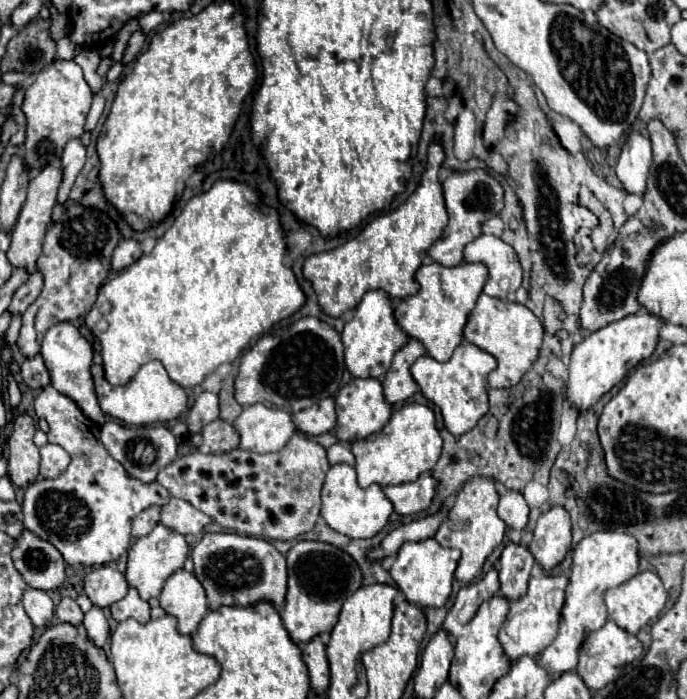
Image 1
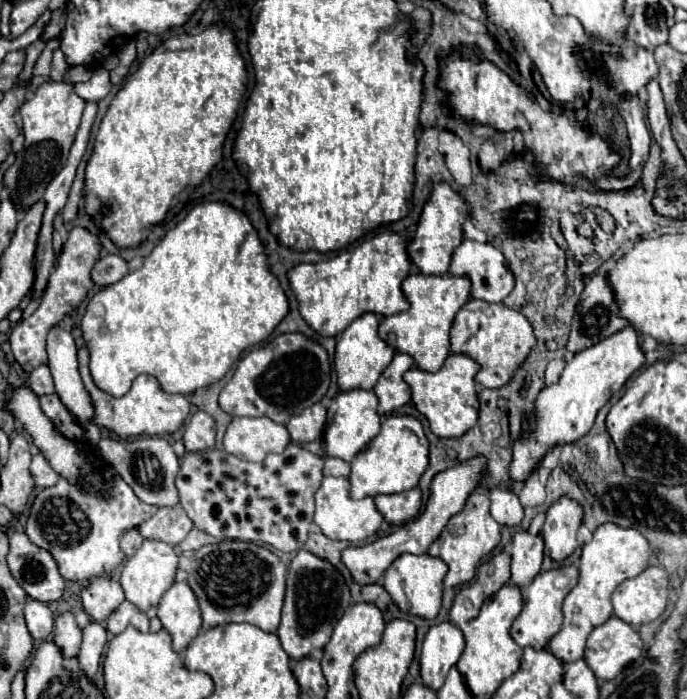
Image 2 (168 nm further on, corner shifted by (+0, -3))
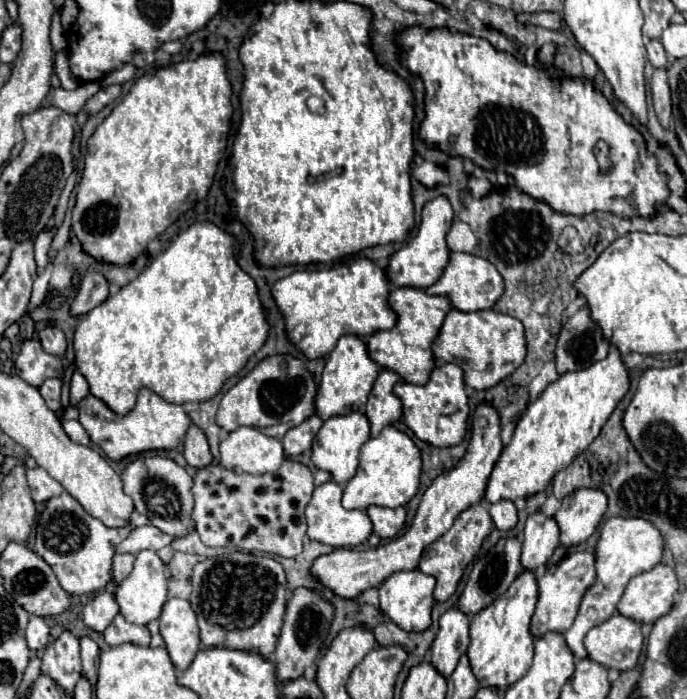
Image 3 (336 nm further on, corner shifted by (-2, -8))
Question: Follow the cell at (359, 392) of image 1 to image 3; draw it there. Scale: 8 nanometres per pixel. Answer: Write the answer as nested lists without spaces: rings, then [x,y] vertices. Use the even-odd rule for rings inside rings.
[[[349,412],[343,416],[331,416],[323,422],[321,430],[317,432],[317,442],[313,442],[313,464],[321,470],[331,472],[333,482],[347,482],[355,476],[359,466],[359,448],[371,438],[369,434],[369,420],[361,412]]]

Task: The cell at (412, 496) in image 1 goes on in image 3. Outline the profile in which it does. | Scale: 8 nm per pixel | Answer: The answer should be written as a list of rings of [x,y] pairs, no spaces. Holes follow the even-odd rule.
[[[369,506],[367,514],[373,522],[373,532],[379,538],[395,538],[401,528],[405,526],[405,518],[407,518],[407,508],[399,506],[399,508],[381,508],[381,506]]]

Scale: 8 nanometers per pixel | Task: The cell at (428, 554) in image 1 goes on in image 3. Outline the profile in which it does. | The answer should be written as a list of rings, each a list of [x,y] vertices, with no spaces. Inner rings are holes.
[[[417,568],[409,570],[409,572],[395,572],[379,588],[381,610],[399,628],[409,630],[409,632],[423,632],[431,626],[431,608],[435,604],[433,590],[435,590],[435,578],[429,574],[423,574]]]

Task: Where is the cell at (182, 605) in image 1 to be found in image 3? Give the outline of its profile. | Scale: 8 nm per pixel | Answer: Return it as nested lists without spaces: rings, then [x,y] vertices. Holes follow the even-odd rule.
[[[169,598],[159,616],[159,628],[175,668],[185,670],[201,646],[197,616],[191,604],[183,598]]]

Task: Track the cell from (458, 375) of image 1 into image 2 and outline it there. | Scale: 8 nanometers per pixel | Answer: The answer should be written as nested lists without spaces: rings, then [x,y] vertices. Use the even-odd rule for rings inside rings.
[[[451,353],[445,359],[443,367],[437,373],[409,369],[403,375],[403,381],[411,389],[411,401],[415,409],[427,417],[431,433],[435,433],[441,439],[461,437],[477,423],[479,401],[475,393],[475,375],[477,375],[477,363],[473,363],[473,359],[469,359],[467,355],[455,355],[455,353]]]

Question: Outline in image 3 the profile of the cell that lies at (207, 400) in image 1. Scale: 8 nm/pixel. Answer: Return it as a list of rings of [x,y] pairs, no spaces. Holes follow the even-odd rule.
[[[191,424],[189,430],[187,430],[187,434],[185,434],[183,454],[185,454],[187,464],[193,466],[193,468],[203,468],[203,466],[211,464],[211,460],[213,460],[211,450],[209,450],[209,442],[207,442],[207,436],[195,424]]]

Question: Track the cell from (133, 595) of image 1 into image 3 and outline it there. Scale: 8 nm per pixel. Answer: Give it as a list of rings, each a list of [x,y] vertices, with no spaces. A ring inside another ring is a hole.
[[[121,614],[115,616],[115,620],[107,626],[103,636],[105,636],[105,642],[109,646],[119,646],[123,642],[133,642],[133,644],[139,644],[139,646],[149,646],[149,642],[151,642],[151,634],[149,634],[147,626],[131,624]]]

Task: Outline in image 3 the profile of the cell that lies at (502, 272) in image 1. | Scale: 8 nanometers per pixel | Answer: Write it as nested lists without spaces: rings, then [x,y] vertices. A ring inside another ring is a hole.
[[[453,252],[449,266],[445,268],[443,276],[427,288],[429,294],[439,294],[439,296],[449,296],[453,302],[453,308],[461,312],[475,312],[475,310],[489,310],[497,304],[497,300],[503,296],[505,282],[497,268],[489,262],[483,260],[481,256],[465,254],[465,252]]]

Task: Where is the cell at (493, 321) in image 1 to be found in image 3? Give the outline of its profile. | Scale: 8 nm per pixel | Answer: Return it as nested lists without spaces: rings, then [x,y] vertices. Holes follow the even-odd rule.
[[[451,310],[433,342],[433,356],[443,362],[453,362],[463,368],[465,384],[473,390],[489,390],[511,376],[527,356],[523,324],[507,314],[495,310],[459,312]]]

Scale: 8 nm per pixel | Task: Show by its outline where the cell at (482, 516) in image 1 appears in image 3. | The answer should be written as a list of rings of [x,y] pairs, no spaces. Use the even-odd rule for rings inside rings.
[[[483,502],[469,506],[465,512],[459,514],[459,518],[455,520],[455,524],[439,538],[435,540],[431,546],[425,548],[421,562],[419,562],[419,570],[425,574],[433,574],[437,578],[437,586],[435,586],[435,600],[437,602],[445,602],[457,588],[465,568],[469,562],[473,562],[473,558],[479,554],[485,538],[493,532],[493,520],[489,516],[489,510]]]

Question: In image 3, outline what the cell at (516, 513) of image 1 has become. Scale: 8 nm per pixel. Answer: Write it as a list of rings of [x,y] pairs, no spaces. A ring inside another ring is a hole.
[[[501,500],[501,502],[491,504],[489,514],[493,518],[493,524],[503,532],[515,528],[515,524],[517,524],[517,508],[511,500]]]

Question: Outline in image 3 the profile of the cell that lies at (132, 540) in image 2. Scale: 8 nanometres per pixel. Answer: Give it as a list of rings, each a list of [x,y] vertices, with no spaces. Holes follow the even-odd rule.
[[[117,554],[113,558],[113,580],[121,582],[131,574],[131,568],[135,564],[135,554]]]

